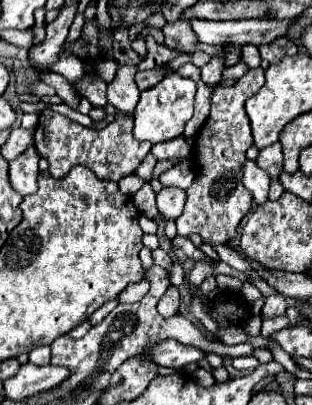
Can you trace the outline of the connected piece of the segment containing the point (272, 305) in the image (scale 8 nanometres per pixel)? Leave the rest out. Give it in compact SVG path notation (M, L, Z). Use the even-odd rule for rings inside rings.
M272 294L272 296L266 300L266 304L264 304L264 308L262 308L262 314L266 314L266 316L280 316L280 314L286 312L286 308L288 308L286 296L282 296L282 294Z

